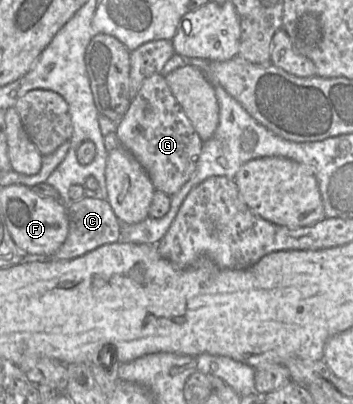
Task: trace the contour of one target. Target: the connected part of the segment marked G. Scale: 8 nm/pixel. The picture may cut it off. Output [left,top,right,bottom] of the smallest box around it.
[115,74,203,197]

